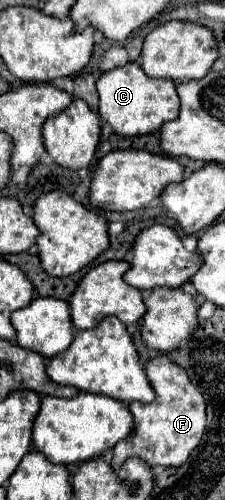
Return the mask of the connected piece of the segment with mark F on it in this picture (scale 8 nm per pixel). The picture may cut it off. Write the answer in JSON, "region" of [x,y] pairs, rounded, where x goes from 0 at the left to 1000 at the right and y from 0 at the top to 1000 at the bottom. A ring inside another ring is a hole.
{"region":[[[689,714],[653,726],[644,746],[698,794],[671,806],[618,806],[618,802],[573,806],[573,818],[600,834],[600,854],[564,878],[529,882],[502,894],[502,938],[529,938],[538,926],[573,914],[627,914],[689,938],[813,930],[911,866],[920,810],[884,778],[849,766],[822,738],[751,722],[742,714]]]}

